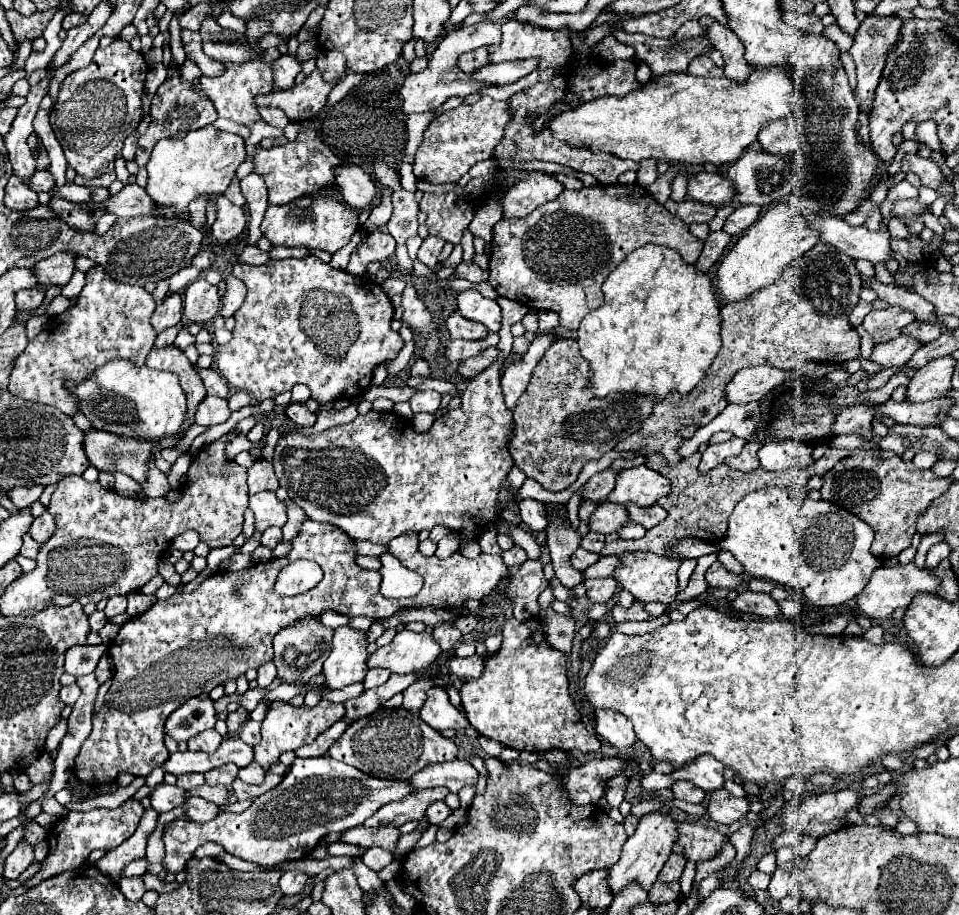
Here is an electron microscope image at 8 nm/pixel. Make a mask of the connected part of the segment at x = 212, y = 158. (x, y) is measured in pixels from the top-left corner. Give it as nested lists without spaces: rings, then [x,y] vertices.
[[[213,125],[191,131],[185,139],[161,139],[147,163],[149,183],[145,191],[157,203],[157,211],[175,215],[199,195],[223,195],[235,177],[237,167],[245,161],[245,141],[239,135],[225,133]]]

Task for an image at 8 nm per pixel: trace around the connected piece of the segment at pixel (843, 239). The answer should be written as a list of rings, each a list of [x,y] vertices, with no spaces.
[[[833,215],[819,219],[815,227],[821,231],[821,241],[835,245],[839,251],[843,251],[853,259],[867,259],[873,265],[895,259],[887,231],[871,233],[863,225],[851,227],[841,217]]]

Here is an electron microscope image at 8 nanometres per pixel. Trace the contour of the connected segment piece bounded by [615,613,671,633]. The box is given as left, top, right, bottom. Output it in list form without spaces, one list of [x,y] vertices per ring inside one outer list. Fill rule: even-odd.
[[[663,613],[661,617],[649,619],[649,621],[621,621],[621,623],[615,623],[615,629],[623,631],[623,633],[645,633],[645,631],[651,631],[659,625],[665,625],[667,621],[671,621],[669,613]]]

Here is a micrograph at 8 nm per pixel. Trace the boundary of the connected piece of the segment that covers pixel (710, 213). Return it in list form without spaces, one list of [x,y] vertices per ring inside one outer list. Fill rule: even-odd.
[[[669,199],[665,203],[665,209],[669,213],[681,217],[687,225],[691,225],[691,223],[709,223],[717,213],[717,209],[713,205],[697,203],[693,199],[685,199],[681,203],[675,203],[673,199]]]

